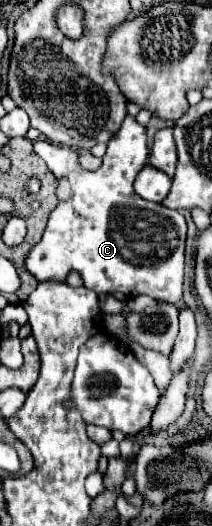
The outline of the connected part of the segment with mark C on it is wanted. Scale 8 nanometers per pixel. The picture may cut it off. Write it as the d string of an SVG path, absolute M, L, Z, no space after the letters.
M127 115L121 129L107 143L107 153L103 157L103 165L97 171L83 171L77 165L77 155L73 149L51 145L47 141L33 143L35 153L47 163L49 171L57 179L67 177L73 185L73 195L67 201L61 201L55 211L49 215L47 229L43 239L29 251L27 269L37 277L37 281L61 279L65 281L71 269L79 271L85 287L93 289L97 295L123 293L125 297L149 295L155 301L179 303L183 299L183 275L185 275L185 239L187 239L187 223L179 211L167 209L159 203L151 203L141 199L133 191L133 177L147 163L147 129L135 121L133 115Z

